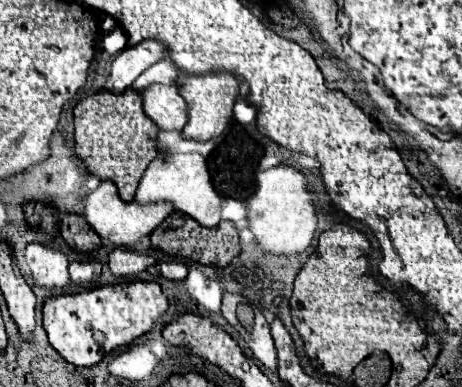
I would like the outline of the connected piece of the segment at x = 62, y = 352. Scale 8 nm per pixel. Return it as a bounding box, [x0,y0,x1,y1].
[43,282,167,368]

